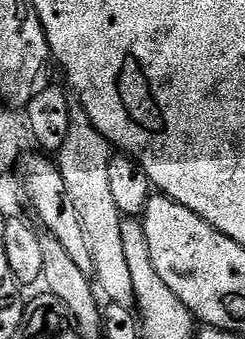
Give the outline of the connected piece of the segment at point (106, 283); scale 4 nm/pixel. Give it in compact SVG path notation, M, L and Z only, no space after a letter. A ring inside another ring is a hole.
M78 97L69 98L69 133L65 136L65 145L61 145L57 153L61 177L65 177L65 190L77 209L78 220L84 229L85 244L93 257L93 279L98 290L102 294L104 291L110 302L134 308L133 281L121 241L121 225L125 216L117 209L113 193L109 189L109 161L112 154L111 144L99 132L97 125L89 121L89 113L85 113Z

